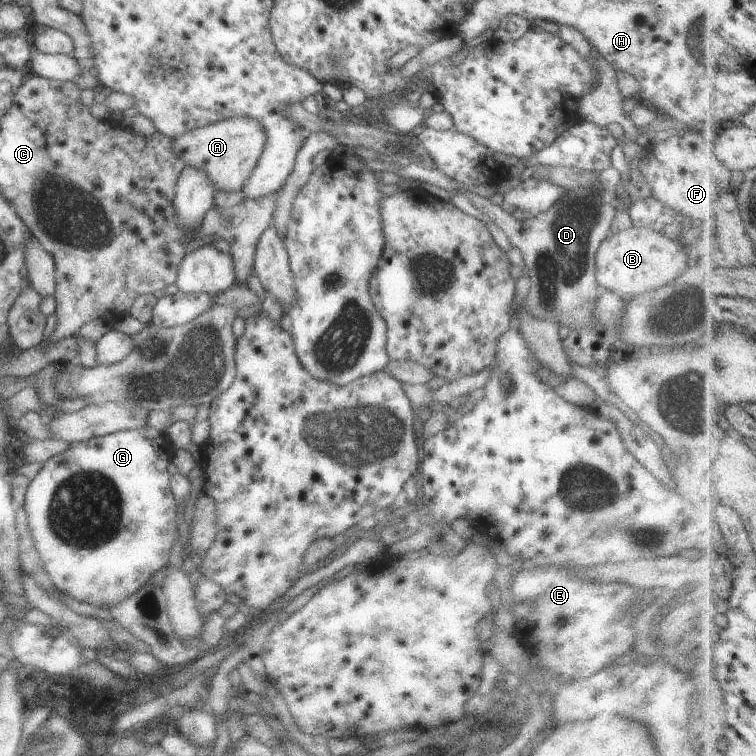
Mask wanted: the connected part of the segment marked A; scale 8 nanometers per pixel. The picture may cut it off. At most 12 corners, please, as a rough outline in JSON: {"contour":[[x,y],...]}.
{"contour":[[231,118],[173,137],[184,168],[234,193],[264,151],[258,120]]}

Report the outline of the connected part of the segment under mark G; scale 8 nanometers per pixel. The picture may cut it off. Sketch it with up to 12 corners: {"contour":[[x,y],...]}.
{"contour":[[148,425],[49,458],[24,498],[43,576],[114,606],[178,537]]}

